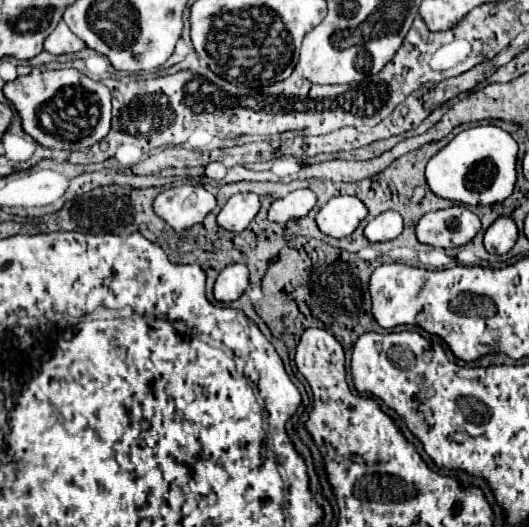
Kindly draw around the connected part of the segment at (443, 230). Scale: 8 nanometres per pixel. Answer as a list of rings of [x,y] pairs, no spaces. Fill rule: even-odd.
[[[461,205],[425,213],[415,227],[417,239],[433,247],[465,245],[475,237],[479,229],[481,229],[479,217]]]

